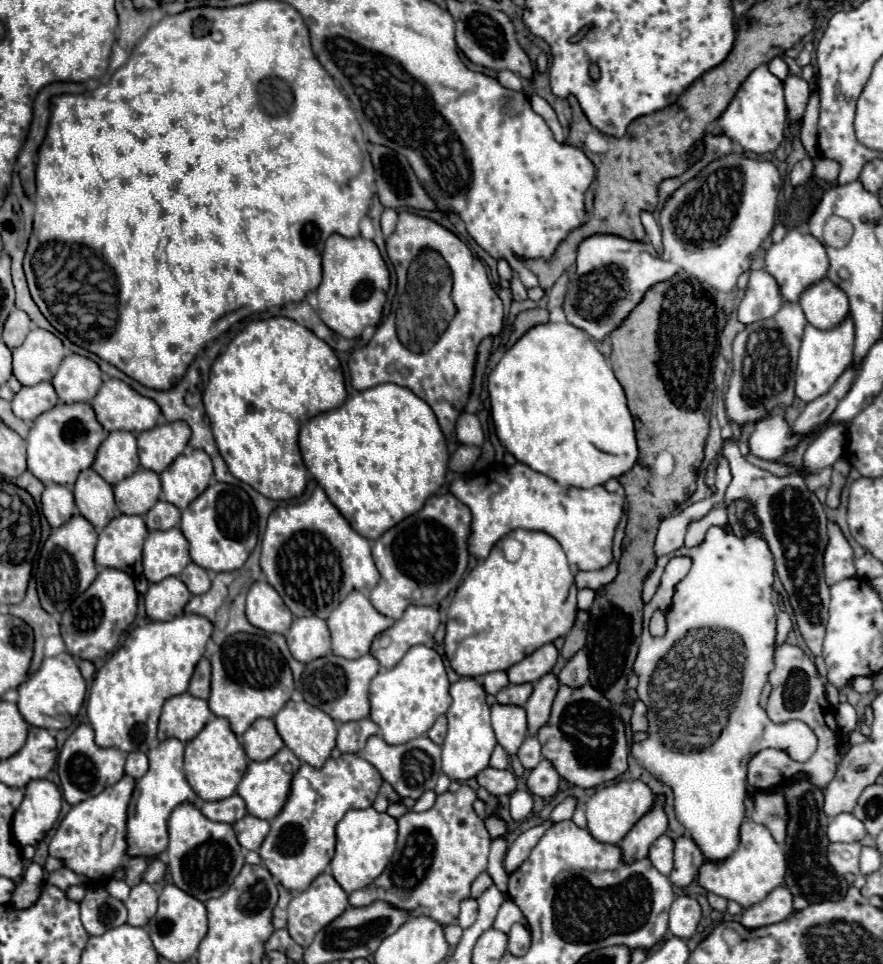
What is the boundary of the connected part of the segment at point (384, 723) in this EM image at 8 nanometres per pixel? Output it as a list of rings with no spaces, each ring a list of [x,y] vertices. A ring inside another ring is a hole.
[[[414,645],[392,669],[382,669],[370,683],[370,719],[380,727],[386,743],[398,745],[426,735],[432,723],[446,713],[452,699],[442,657],[428,645]]]

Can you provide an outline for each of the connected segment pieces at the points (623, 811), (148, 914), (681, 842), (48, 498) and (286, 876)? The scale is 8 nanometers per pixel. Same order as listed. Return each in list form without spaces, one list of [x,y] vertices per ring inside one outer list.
[[[620,781],[598,789],[586,801],[586,819],[590,835],[600,843],[620,843],[632,825],[652,807],[654,793],[642,781]]]
[[[142,881],[136,887],[132,887],[130,897],[126,901],[128,923],[134,927],[144,927],[156,913],[156,903],[158,903],[158,895],[152,885]]]
[[[678,837],[674,841],[674,871],[670,881],[678,887],[686,887],[696,875],[698,867],[704,863],[704,855],[692,837]]]
[[[56,483],[48,485],[42,493],[42,513],[44,513],[46,521],[50,523],[50,527],[56,529],[56,527],[64,525],[74,513],[72,489],[60,487]]]
[[[342,753],[338,759],[328,759],[322,769],[304,763],[292,779],[290,797],[284,809],[270,823],[270,833],[258,849],[264,867],[290,893],[306,891],[308,885],[326,871],[334,855],[338,821],[350,809],[372,807],[380,787],[382,777],[376,767],[356,753]]]

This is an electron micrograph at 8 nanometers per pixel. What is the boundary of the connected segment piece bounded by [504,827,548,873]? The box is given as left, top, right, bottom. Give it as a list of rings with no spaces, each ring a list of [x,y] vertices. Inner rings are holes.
[[[538,827],[538,829],[528,829],[524,831],[506,851],[506,857],[504,857],[504,869],[508,873],[516,871],[516,867],[520,867],[520,863],[530,855],[532,847],[538,843],[538,839],[546,833],[548,827]]]

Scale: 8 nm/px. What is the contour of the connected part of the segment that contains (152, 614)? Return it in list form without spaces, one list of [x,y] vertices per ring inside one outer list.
[[[168,577],[160,583],[152,583],[144,599],[146,615],[154,621],[172,621],[178,613],[182,613],[188,599],[190,591],[178,577]]]

